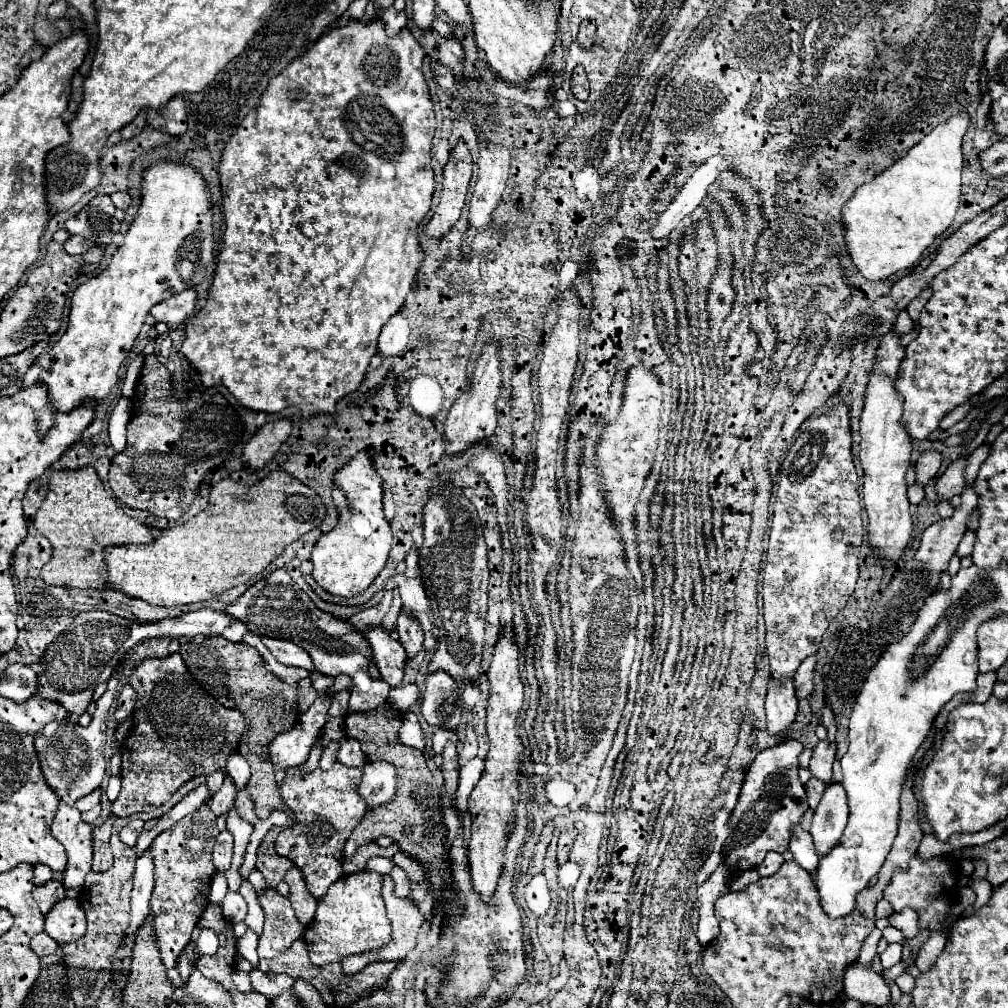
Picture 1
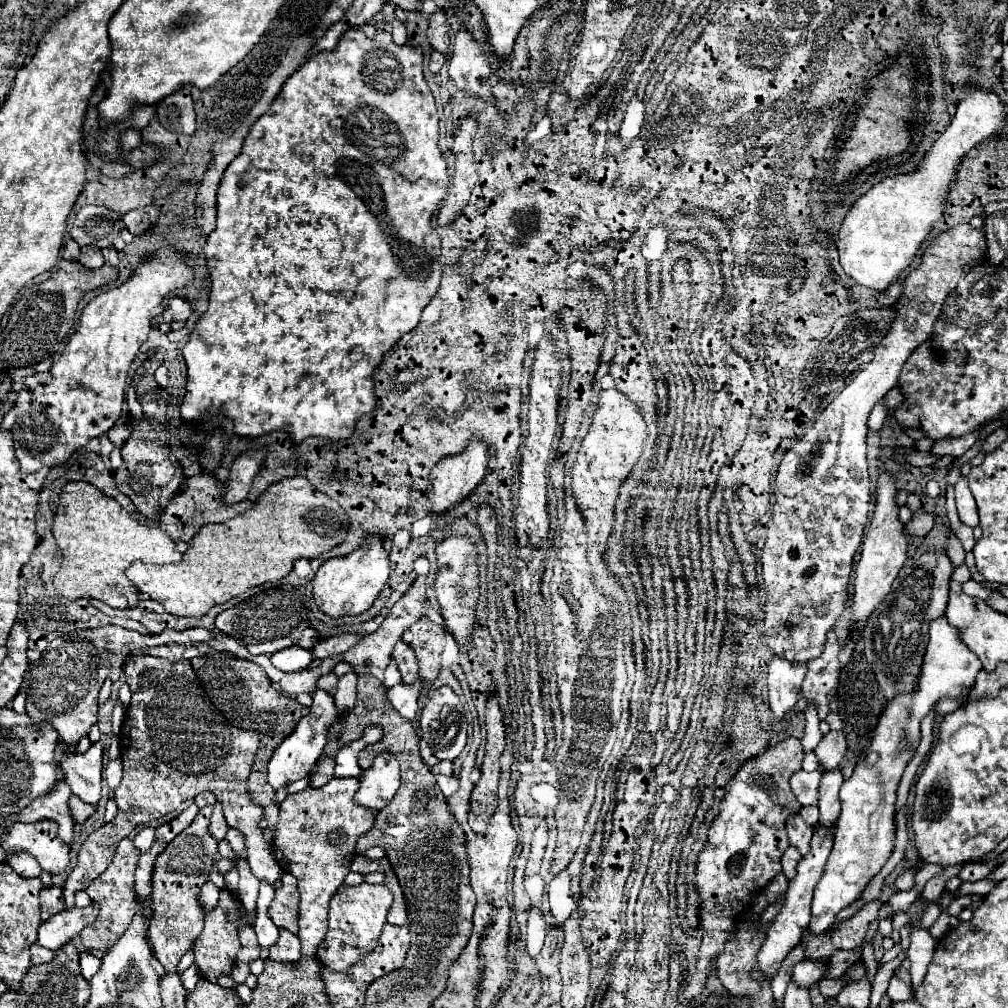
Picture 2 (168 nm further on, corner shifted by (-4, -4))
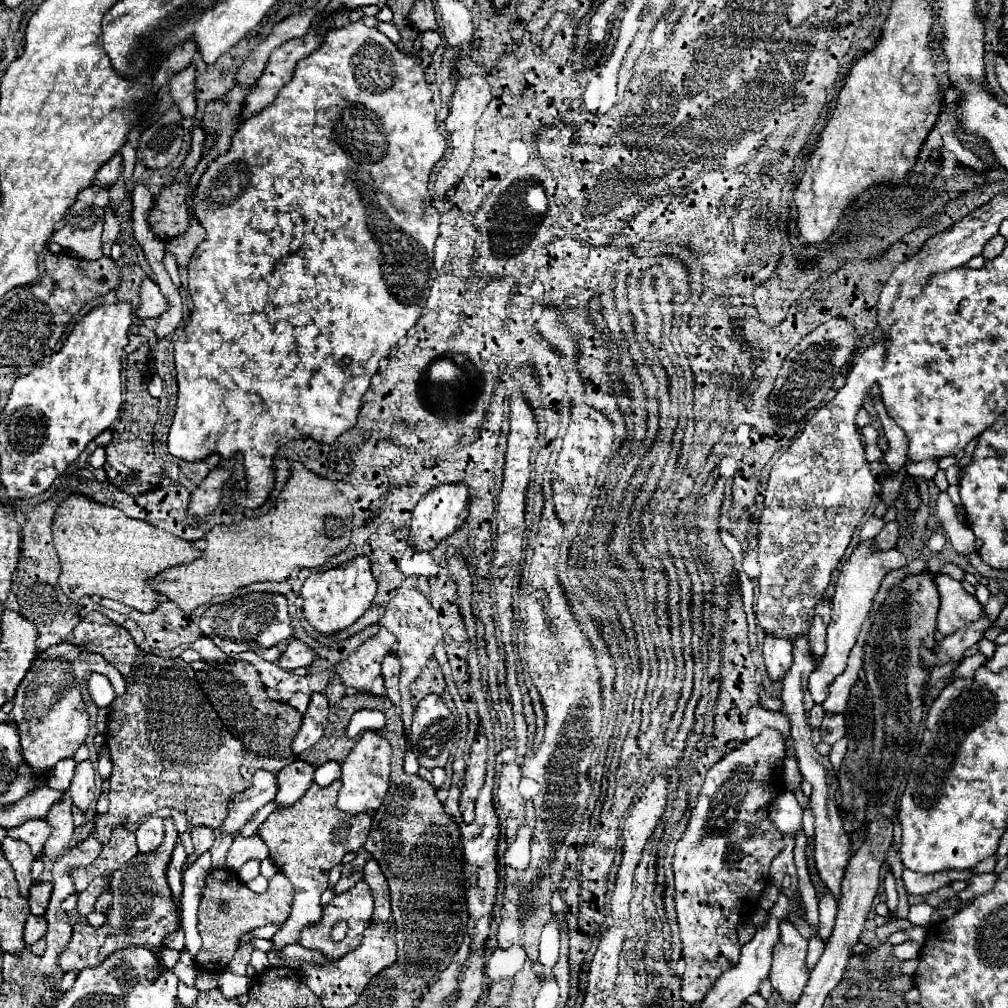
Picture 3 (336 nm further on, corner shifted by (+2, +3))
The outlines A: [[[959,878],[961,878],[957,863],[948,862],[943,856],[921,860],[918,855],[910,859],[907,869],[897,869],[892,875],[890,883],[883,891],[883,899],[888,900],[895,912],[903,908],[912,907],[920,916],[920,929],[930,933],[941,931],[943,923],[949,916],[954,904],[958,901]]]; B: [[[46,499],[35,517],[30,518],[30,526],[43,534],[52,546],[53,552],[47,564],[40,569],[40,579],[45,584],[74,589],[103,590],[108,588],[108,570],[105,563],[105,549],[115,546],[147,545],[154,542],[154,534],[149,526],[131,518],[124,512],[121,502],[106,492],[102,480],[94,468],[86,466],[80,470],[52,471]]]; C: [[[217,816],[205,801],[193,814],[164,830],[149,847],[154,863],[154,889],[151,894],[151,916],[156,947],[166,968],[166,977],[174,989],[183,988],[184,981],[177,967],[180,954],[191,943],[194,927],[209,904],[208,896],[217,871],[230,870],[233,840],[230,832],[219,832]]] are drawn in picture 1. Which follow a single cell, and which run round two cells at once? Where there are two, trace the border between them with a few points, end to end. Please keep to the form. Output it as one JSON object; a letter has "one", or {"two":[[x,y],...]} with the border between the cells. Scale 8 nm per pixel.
{"A":"one","B":"one","C":{"two":[[219,832],[213,840],[211,849],[211,862],[217,870]]}}

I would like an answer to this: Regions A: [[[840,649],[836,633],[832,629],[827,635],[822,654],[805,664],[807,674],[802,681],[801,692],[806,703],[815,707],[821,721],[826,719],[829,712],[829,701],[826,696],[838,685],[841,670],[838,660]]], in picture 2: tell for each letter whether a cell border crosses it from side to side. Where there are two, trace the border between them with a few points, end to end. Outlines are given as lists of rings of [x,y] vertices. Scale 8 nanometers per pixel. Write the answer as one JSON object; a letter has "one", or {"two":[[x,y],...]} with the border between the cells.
{"A":"one"}

